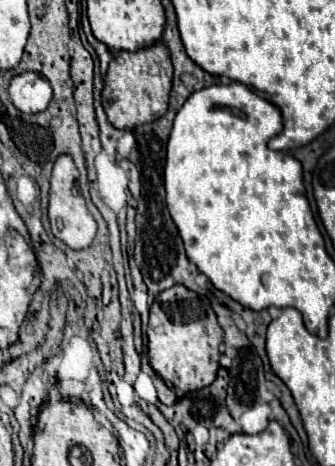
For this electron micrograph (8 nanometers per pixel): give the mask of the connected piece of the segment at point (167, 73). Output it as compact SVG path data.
M161 41L157 45L133 53L115 51L101 91L103 109L109 117L109 123L117 129L133 129L137 125L151 123L163 117L167 113L171 83L173 83L173 65L167 47Z

